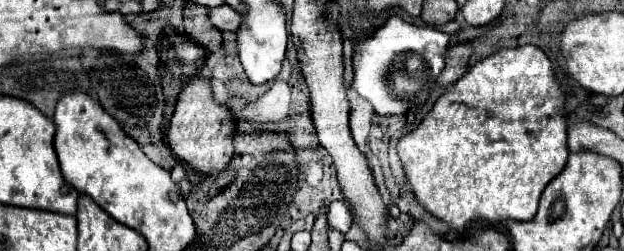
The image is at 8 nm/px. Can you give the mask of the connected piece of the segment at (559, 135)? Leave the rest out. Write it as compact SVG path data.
M537 45L501 49L485 57L457 83L449 85L421 125L399 141L399 157L417 201L459 233L465 233L473 221L527 221L537 213L537 203L547 183L567 165L565 103L553 65Z

